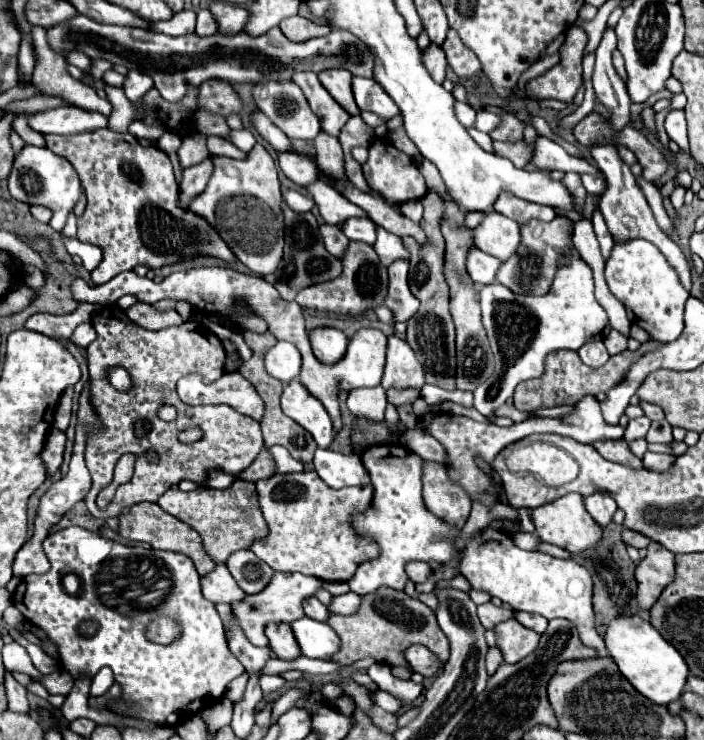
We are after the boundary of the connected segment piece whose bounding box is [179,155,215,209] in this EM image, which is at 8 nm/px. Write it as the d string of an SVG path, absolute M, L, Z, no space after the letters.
M209 155L209 157L203 159L201 163L197 163L197 165L189 167L189 169L185 169L183 181L181 181L181 185L179 185L179 187L181 187L179 199L181 199L181 207L183 207L183 209L187 209L191 197L199 195L199 193L205 189L207 181L209 181L209 177L211 177L213 159L215 159L215 155Z

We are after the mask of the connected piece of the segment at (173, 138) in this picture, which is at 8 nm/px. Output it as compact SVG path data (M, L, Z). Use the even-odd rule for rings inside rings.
M166 131L157 141L157 146L165 153L175 153L182 144L180 135ZM176 144L176 145L174 145Z

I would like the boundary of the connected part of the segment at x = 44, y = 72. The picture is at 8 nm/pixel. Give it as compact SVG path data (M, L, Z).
M31 27L31 35L33 35L33 41L35 41L35 71L33 71L33 83L39 87L39 91L45 93L45 95L59 95L59 97L63 97L69 105L75 105L75 107L81 107L81 109L87 109L87 111L99 111L99 113L103 113L103 115L109 117L109 113L111 113L111 103L109 103L107 99L97 97L95 89L83 85L81 81L77 81L77 79L73 79L73 77L69 75L69 71L67 71L67 61L65 61L59 53L55 53L55 51L51 51L51 49L47 47L47 37L45 37L45 33L47 33L47 29L43 29L43 27Z

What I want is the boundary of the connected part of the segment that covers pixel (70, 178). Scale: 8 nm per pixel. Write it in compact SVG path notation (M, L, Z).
M25 145L23 151L15 157L15 165L9 175L9 193L15 199L25 201L29 205L43 205L43 207L51 209L53 217L51 217L49 225L59 233L65 227L67 217L73 211L73 207L79 203L79 199L83 195L83 185L81 185L81 179L79 179L75 167L71 167L71 163L67 163L67 159L63 159L61 155L55 155L47 147Z

